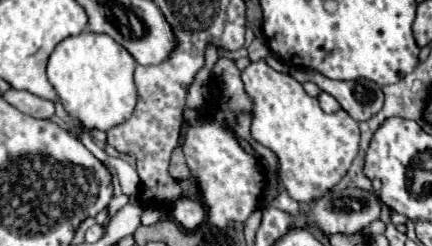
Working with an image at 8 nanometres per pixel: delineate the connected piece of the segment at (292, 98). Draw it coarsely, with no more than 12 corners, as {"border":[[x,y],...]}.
{"border":[[253,62],[251,136],[311,204],[359,152],[359,124],[325,114],[289,74]]}

